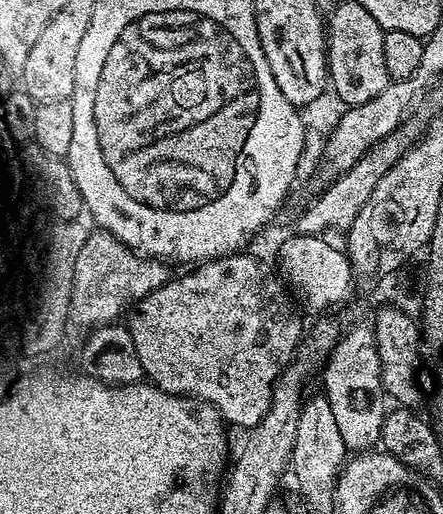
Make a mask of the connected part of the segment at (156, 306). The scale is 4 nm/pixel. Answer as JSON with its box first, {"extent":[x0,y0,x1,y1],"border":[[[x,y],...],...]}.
{"extent":[127,255,303,430],"border":[[[245,255],[219,256],[216,260],[198,263],[196,267],[189,270],[194,270],[194,272],[189,272],[186,276],[179,277],[178,280],[177,277],[170,278],[163,286],[159,286],[159,290],[147,294],[145,299],[132,309],[127,320],[127,327],[131,338],[135,338],[135,351],[139,354],[139,362],[143,366],[145,376],[152,383],[165,392],[172,393],[173,396],[183,396],[199,400],[203,404],[212,404],[215,411],[221,415],[222,420],[230,425],[238,424],[239,427],[245,428],[244,430],[252,430],[257,427],[258,422],[263,419],[271,406],[275,382],[281,377],[281,372],[284,371],[285,367],[297,355],[297,347],[301,345],[303,339],[303,324],[301,328],[301,320],[297,317],[297,308],[293,305],[294,297],[291,295],[290,289],[283,283],[282,277],[275,271],[275,268],[275,273],[273,273],[272,266],[264,264],[259,257]]]}

